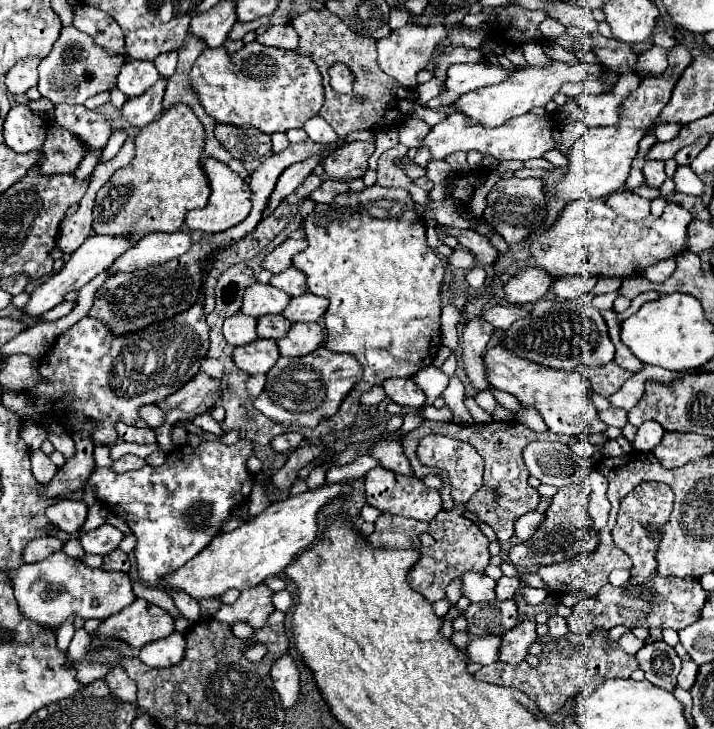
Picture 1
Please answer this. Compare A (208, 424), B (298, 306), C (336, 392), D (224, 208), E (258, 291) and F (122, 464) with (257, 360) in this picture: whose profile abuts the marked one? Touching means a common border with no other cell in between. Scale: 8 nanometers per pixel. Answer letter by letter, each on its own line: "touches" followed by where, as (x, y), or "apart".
A: apart
B: apart
C: touches (273, 365)
D: apart
E: apart
F: apart

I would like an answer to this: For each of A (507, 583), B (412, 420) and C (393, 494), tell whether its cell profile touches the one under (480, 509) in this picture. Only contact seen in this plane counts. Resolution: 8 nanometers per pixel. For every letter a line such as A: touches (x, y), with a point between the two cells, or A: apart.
A: apart
B: touches (411, 430)
C: touches (441, 499)

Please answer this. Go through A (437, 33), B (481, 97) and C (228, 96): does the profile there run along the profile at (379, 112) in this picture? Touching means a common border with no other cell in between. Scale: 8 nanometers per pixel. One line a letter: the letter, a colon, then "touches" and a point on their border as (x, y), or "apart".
A: touches (386, 72)
B: apart
C: touches (320, 75)

